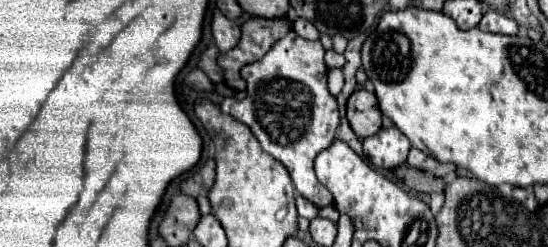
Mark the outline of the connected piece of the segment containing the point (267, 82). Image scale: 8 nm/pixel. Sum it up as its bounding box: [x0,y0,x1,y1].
[220,30,340,206]

